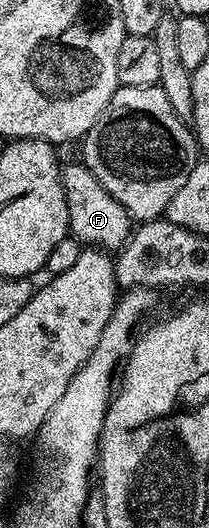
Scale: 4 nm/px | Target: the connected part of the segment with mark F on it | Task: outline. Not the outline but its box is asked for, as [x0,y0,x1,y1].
[61,160,135,252]

